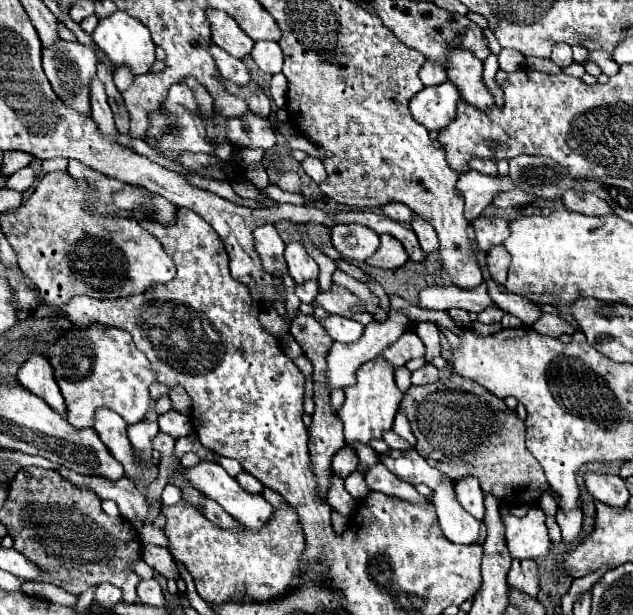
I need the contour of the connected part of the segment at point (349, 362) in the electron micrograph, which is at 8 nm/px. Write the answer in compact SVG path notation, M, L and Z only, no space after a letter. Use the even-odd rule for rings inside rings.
M391 310L387 320L385 322L371 322L367 324L367 330L363 334L363 338L359 338L359 342L355 344L339 344L339 342L333 342L333 348L329 350L327 354L327 370L325 370L325 378L327 378L327 388L329 390L335 390L335 388L347 388L347 386L353 386L357 380L355 380L355 372L361 364L373 360L379 356L379 352L383 348L387 348L391 342L395 342L403 332L405 332L405 326L409 324L409 318L401 312L395 312Z

